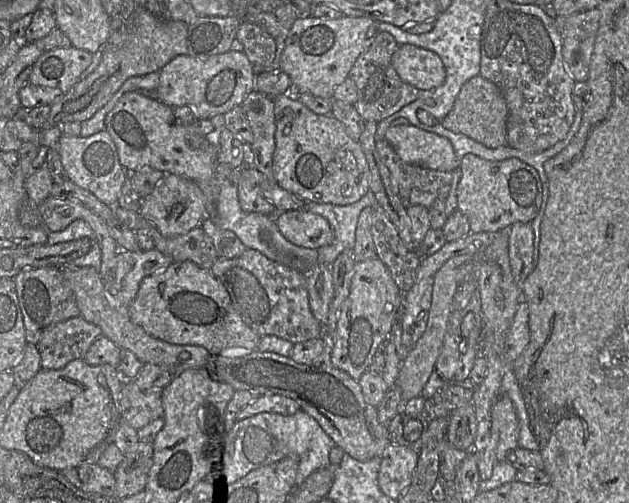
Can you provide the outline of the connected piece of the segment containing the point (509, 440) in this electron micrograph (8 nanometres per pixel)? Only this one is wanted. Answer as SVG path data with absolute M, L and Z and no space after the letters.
M501 394L492 409L492 425L499 431L497 461L506 461L510 451L519 446L519 422L511 399Z

